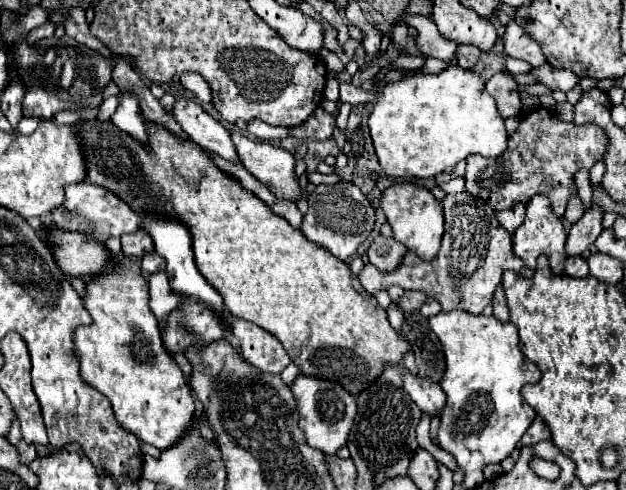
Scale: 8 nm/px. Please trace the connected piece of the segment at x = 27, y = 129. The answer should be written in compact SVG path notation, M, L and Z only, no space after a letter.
M24 116L18 124L17 131L24 135L30 135L36 130L41 120L42 119L40 118L32 118Z

